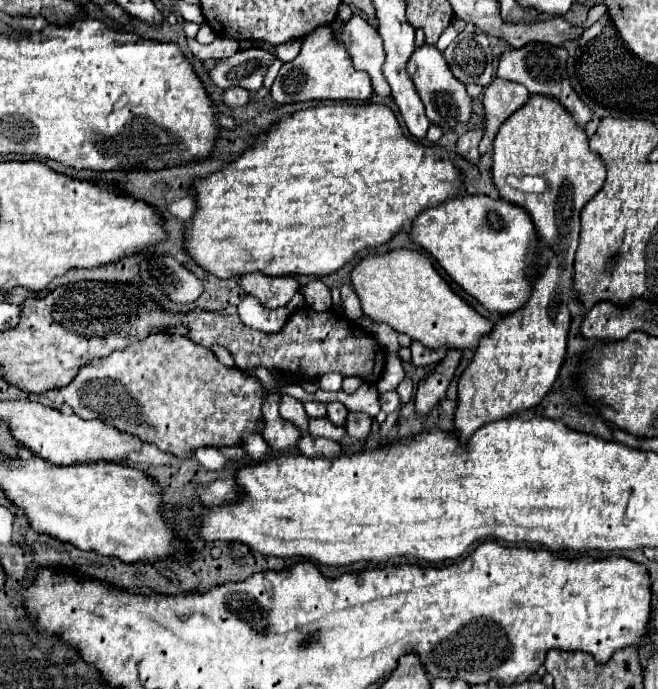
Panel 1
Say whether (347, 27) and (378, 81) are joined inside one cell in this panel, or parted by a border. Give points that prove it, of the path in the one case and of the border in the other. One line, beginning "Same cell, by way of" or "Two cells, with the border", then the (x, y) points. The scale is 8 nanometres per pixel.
Same cell, by way of (362, 37), (365, 61)

